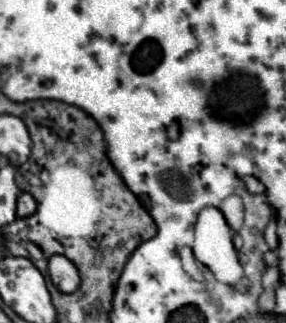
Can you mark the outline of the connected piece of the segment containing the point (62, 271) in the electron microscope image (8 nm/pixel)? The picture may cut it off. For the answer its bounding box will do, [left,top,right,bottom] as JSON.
[48,255,80,293]

